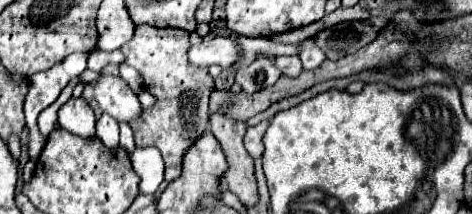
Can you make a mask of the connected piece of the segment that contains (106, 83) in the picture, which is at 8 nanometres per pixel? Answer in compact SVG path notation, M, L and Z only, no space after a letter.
M101 75L95 83L95 99L101 111L113 115L113 119L117 119L119 123L131 123L133 119L139 119L143 113L137 95L121 77Z

